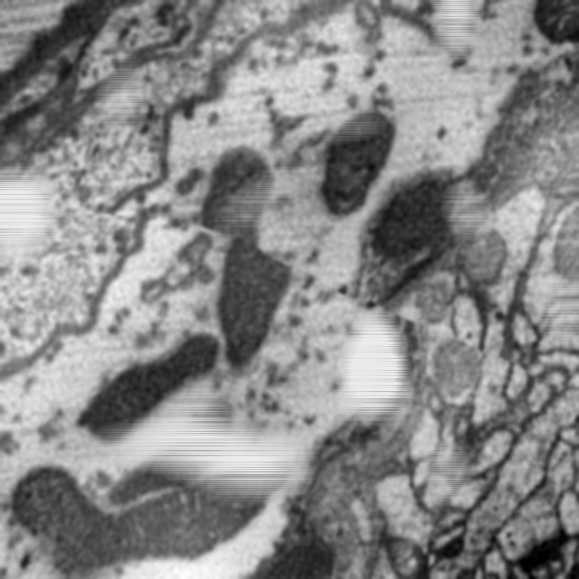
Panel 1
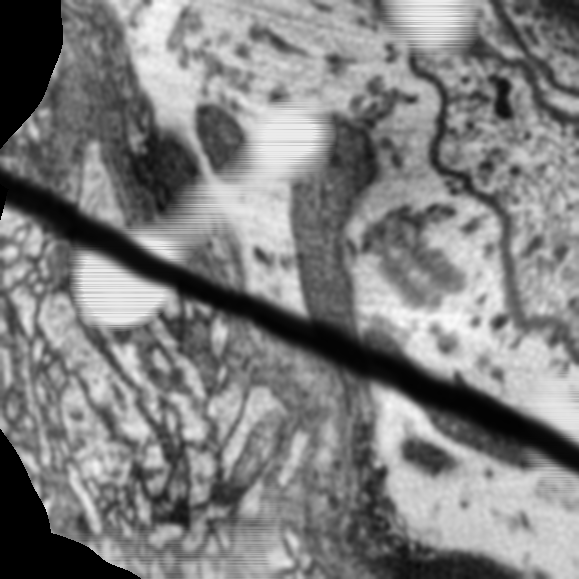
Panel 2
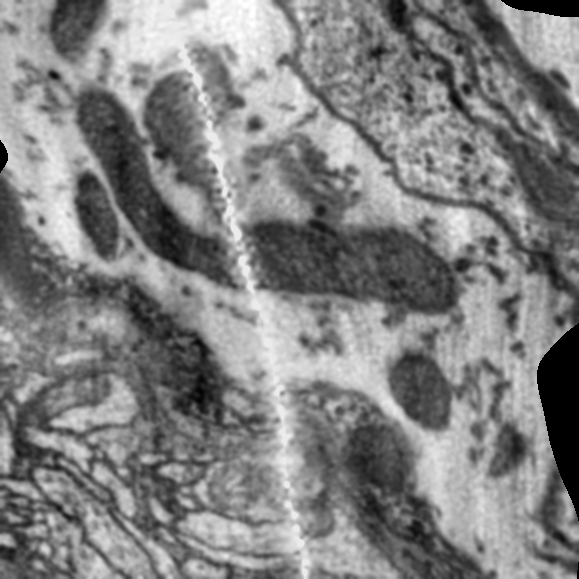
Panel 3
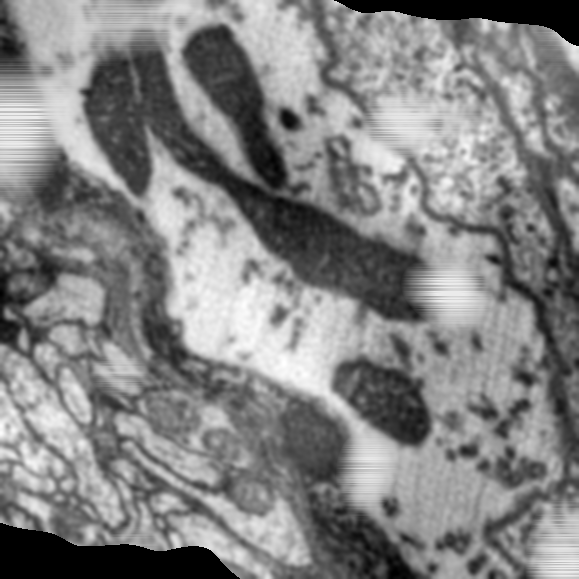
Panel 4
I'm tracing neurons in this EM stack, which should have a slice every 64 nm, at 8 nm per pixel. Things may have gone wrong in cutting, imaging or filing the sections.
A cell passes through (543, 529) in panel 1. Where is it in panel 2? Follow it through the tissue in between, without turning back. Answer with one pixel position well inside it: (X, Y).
(98, 456)

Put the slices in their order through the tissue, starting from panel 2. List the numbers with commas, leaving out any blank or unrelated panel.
2, 3, 4, 1

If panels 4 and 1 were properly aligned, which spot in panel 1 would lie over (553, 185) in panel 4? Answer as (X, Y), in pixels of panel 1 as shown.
(98, 73)

